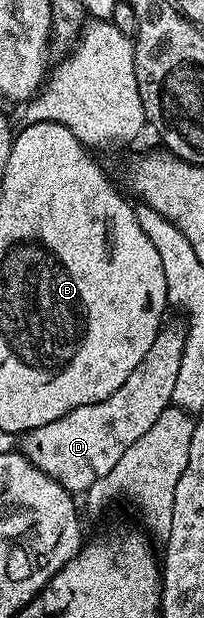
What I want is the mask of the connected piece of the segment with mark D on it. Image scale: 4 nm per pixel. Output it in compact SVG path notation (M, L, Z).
M169 323L159 327L156 341L152 341L152 349L144 353L144 361L140 361L140 365L136 365L136 369L128 373L128 381L124 381L124 385L120 385L120 389L116 389L112 397L104 397L104 401L96 401L92 405L80 405L80 409L72 409L72 413L56 421L48 421L48 425L40 425L25 432L20 439L21 454L25 455L28 461L32 461L36 469L48 473L52 481L56 481L71 493L86 493L96 481L107 476L115 468L120 457L127 452L128 447L134 441L139 441L155 424L160 413L171 406L176 389L176 376L180 373L180 361L186 344L187 324Z

